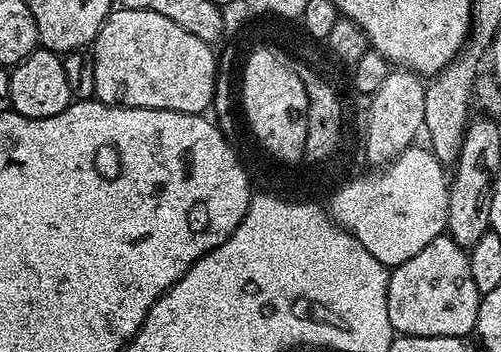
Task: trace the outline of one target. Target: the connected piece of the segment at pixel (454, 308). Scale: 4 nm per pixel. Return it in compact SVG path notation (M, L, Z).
M447 233L433 237L417 257L409 257L389 274L389 321L399 335L470 336L476 330L480 293L469 273L469 254Z

